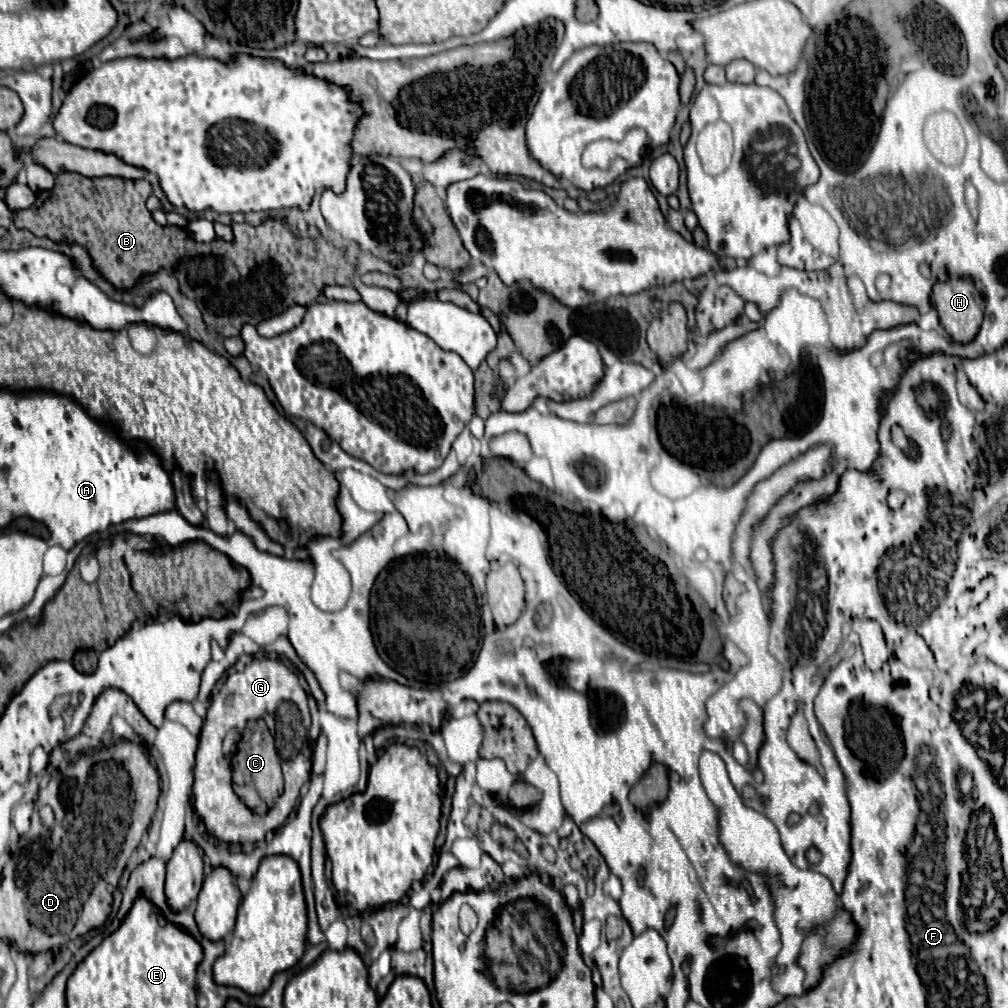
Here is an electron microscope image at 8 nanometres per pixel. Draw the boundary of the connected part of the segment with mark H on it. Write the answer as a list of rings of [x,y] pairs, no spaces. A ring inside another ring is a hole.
[[[953,278],[933,286],[933,304],[953,340],[969,342],[983,322],[983,296],[969,278]]]

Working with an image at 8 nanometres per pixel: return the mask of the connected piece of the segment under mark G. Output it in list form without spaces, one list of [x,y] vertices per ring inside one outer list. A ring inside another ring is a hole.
[[[255,658],[251,660],[245,670],[241,672],[231,672],[225,678],[223,688],[211,698],[211,706],[203,724],[203,730],[199,734],[199,750],[197,750],[197,762],[195,762],[195,784],[193,784],[193,800],[195,800],[195,810],[203,816],[203,824],[207,828],[213,830],[213,836],[225,844],[245,844],[245,842],[259,842],[265,838],[267,830],[277,830],[279,826],[285,824],[287,816],[291,814],[291,810],[295,808],[303,786],[309,782],[311,778],[311,748],[309,748],[309,726],[311,726],[311,714],[309,714],[309,704],[307,704],[307,694],[303,690],[303,686],[299,684],[299,678],[293,670],[289,670],[281,660],[269,660],[269,658]],[[251,718],[263,718],[267,722],[267,726],[271,728],[271,734],[275,736],[277,742],[277,752],[281,756],[281,768],[283,768],[283,776],[285,776],[285,790],[279,796],[279,800],[275,800],[275,804],[265,812],[259,814],[253,808],[247,808],[247,804],[243,804],[243,800],[239,800],[239,796],[235,796],[233,792],[233,784],[231,784],[231,772],[227,768],[227,760],[223,756],[223,736],[231,730],[231,728],[243,728],[247,724],[247,720]]]

